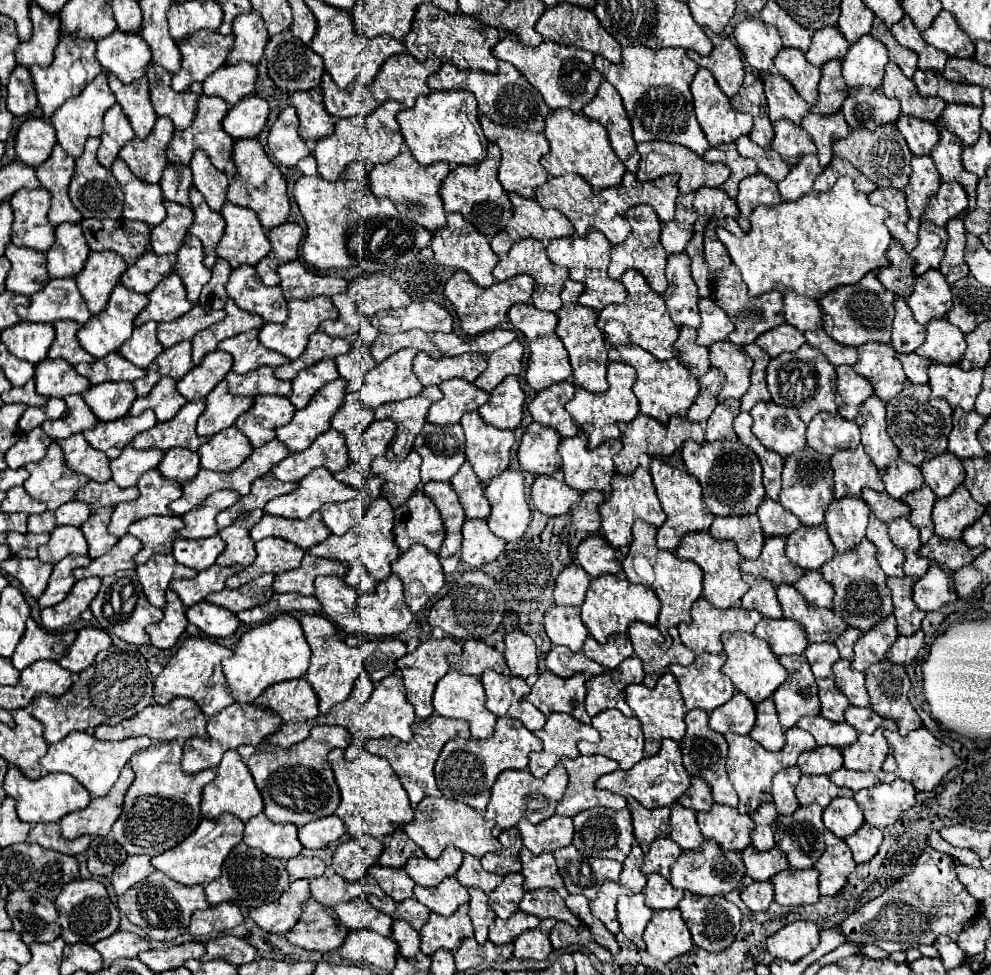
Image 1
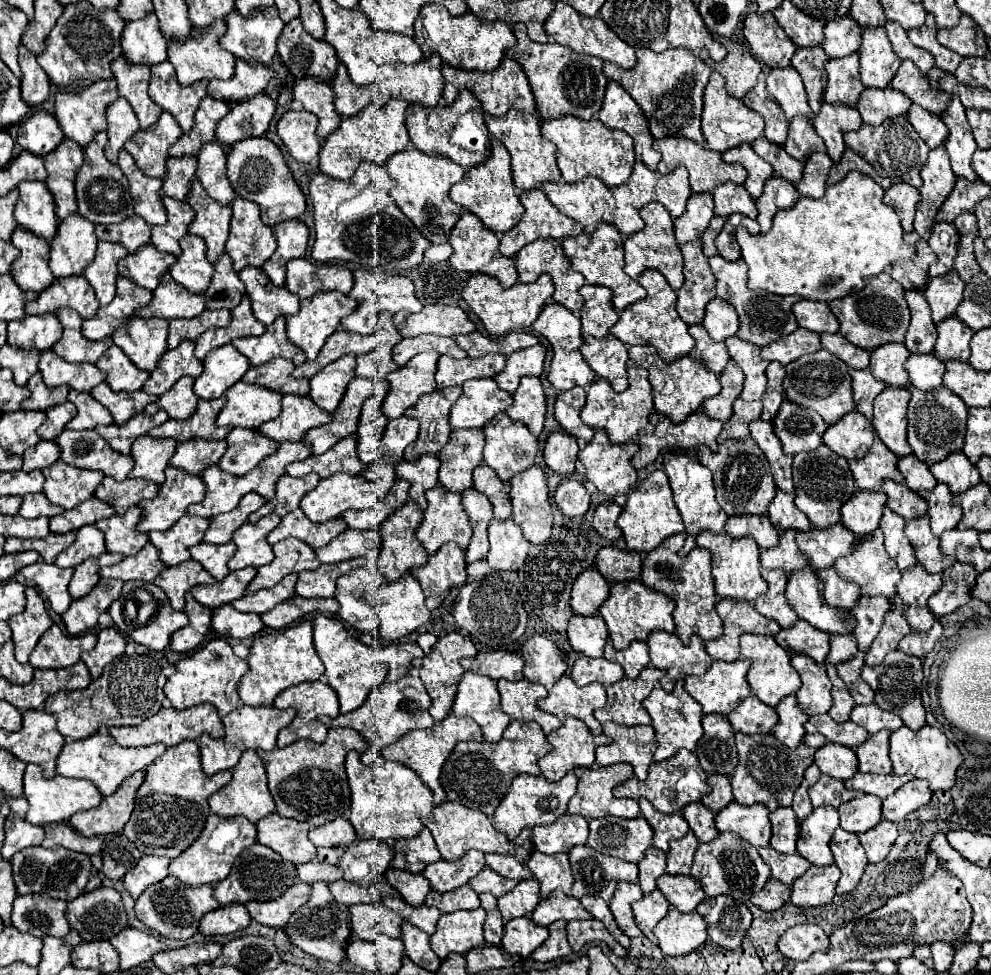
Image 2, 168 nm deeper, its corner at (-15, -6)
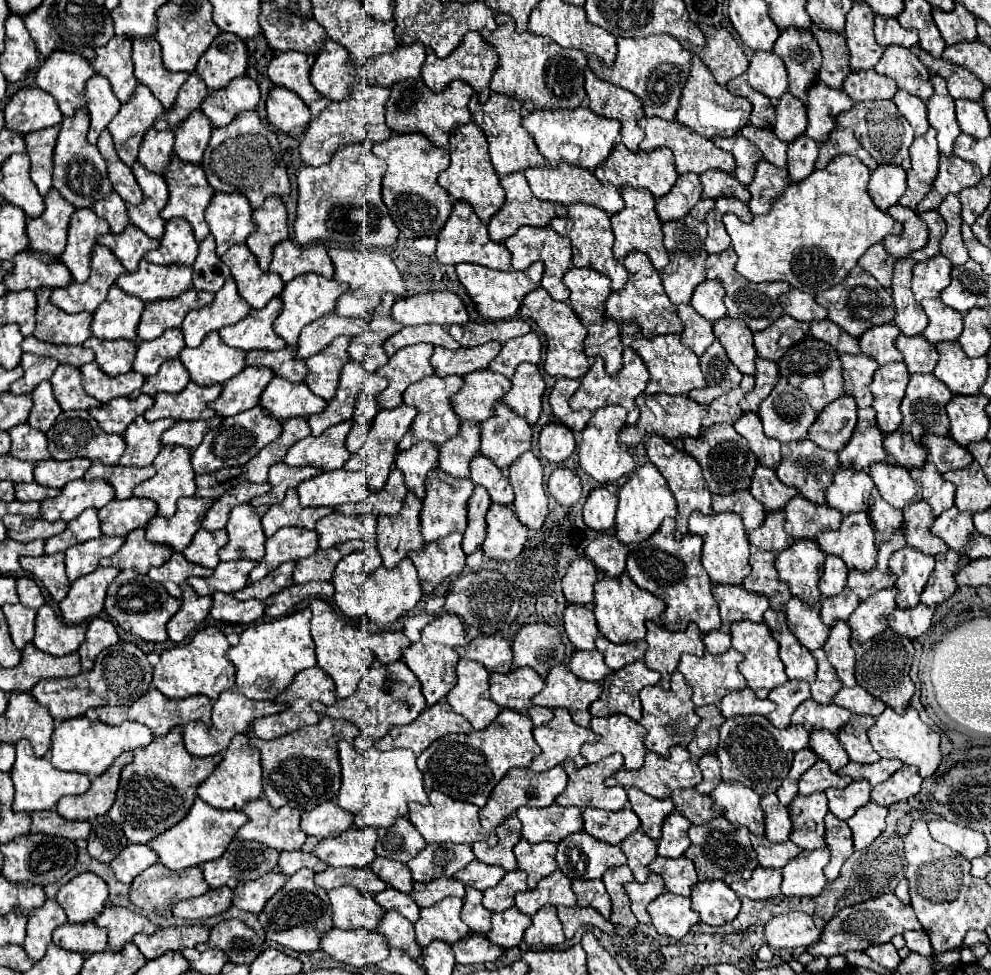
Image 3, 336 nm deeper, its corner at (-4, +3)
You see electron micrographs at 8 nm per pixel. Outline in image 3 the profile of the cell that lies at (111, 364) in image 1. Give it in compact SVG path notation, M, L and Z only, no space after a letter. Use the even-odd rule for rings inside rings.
M92 337L88 339L88 343L84 343L84 347L92 349L96 353L96 363L98 367L110 375L124 375L128 371L132 371L132 363L134 363L134 355L136 355L136 345L134 343L108 343L106 339L98 339Z

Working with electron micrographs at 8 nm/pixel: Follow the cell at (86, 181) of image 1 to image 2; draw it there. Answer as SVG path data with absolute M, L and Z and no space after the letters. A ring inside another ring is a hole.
M97 132L91 144L85 146L85 160L77 170L75 194L77 194L77 212L93 224L113 224L133 216L133 200L129 196L129 184L119 166L109 164L103 154L107 144L107 132Z

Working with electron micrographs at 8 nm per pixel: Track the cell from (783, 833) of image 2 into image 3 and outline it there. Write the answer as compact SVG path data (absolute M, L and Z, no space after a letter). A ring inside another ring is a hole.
M776 793L762 797L762 809L764 809L764 835L772 843L782 843L788 839L792 821L788 815L788 809L778 801Z

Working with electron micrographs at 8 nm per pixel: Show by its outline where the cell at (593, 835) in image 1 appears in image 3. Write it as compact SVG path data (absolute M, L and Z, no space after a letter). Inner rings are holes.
M630 807L620 811L586 809L582 817L584 831L610 845L620 845L630 833L634 833L640 827L640 819Z

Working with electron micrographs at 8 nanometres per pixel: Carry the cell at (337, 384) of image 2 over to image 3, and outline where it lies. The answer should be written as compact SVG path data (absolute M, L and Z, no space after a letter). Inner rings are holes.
M342 335L336 337L322 353L306 359L308 375L304 383L310 387L310 391L322 399L332 399L334 391L338 387L338 375L342 367L348 363L348 343L350 337Z

